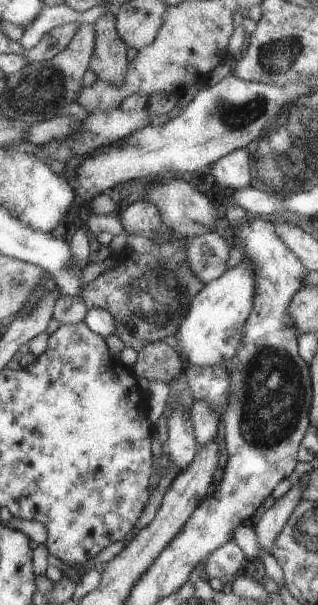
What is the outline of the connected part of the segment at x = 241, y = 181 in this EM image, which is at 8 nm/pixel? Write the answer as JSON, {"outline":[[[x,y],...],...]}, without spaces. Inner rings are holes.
{"outline":[[[255,140],[250,148],[239,148],[214,162],[211,171],[214,182],[232,189],[251,186],[249,160],[250,154],[254,154],[256,148],[258,148],[258,140]]]}

